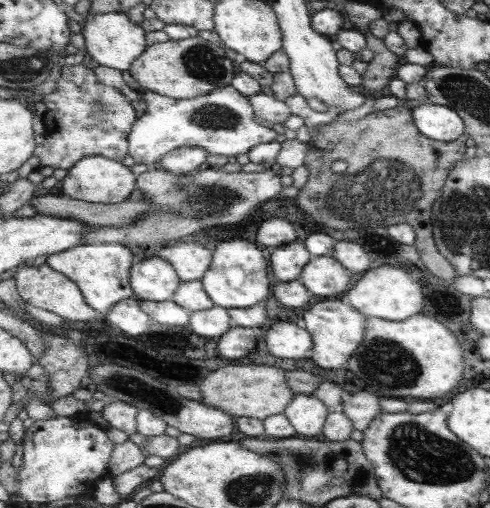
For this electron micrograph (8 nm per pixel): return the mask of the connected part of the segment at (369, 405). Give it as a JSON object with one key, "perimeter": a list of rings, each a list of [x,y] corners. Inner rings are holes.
{"perimeter":[[[364,390],[347,394],[340,408],[352,420],[354,429],[361,432],[382,412],[380,397]]]}

